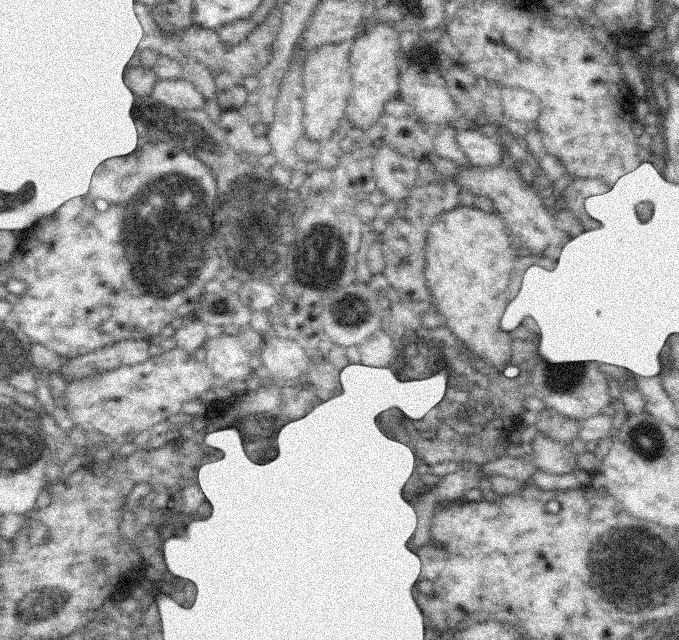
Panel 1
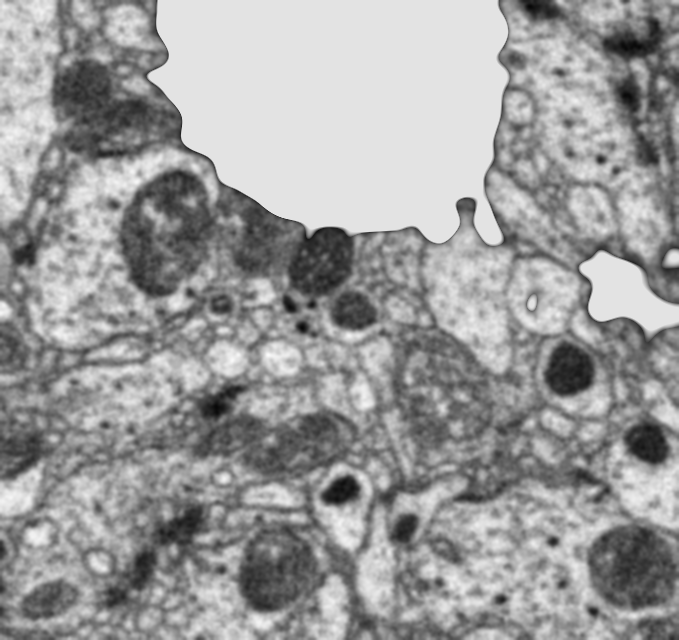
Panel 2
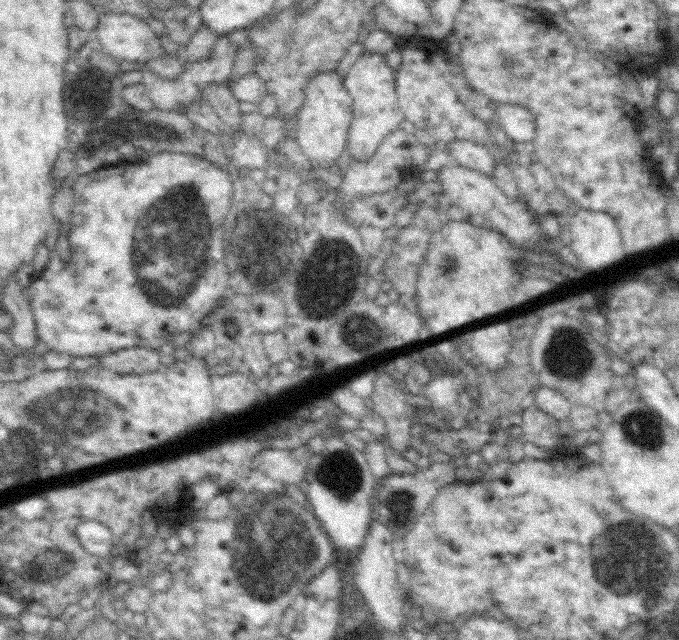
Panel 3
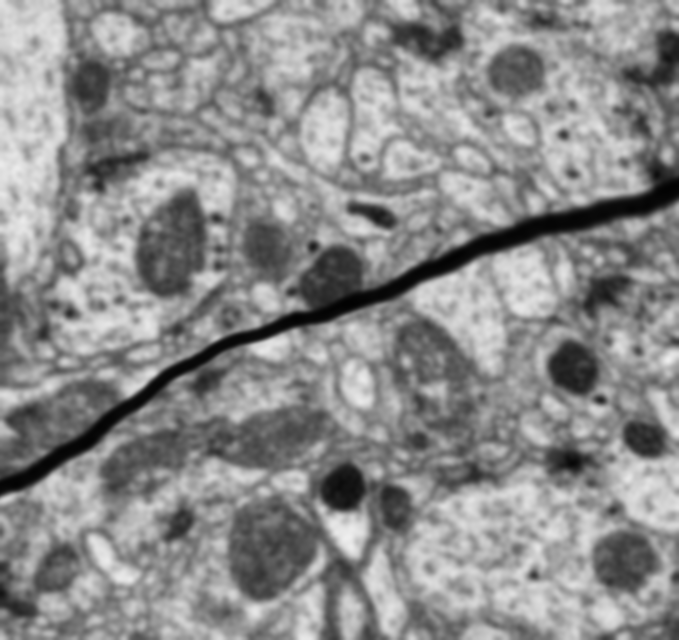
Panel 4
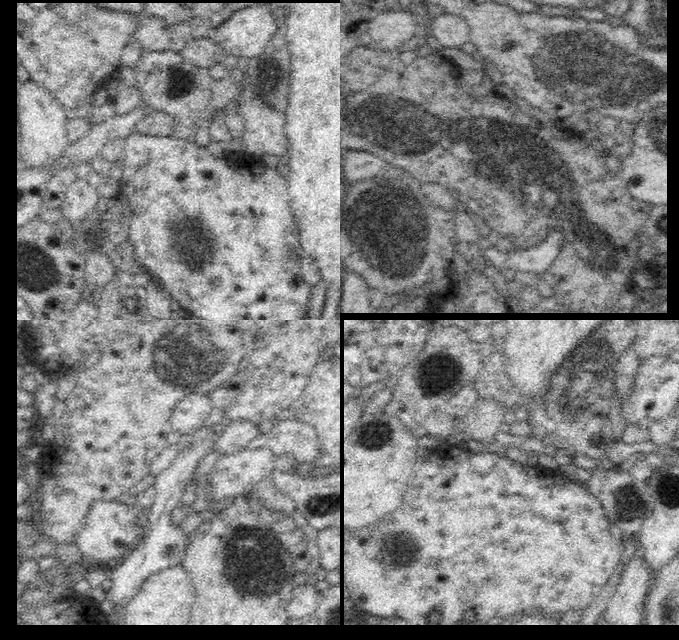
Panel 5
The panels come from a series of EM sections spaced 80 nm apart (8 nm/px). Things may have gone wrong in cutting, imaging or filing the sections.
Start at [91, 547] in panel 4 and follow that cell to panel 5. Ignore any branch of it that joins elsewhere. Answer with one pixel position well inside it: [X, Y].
[537, 258]

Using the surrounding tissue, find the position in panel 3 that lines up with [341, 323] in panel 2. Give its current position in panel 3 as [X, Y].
[349, 348]

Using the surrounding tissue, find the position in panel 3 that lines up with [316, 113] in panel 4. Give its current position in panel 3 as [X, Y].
[314, 112]

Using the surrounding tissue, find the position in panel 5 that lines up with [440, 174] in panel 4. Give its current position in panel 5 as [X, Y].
[264, 456]

